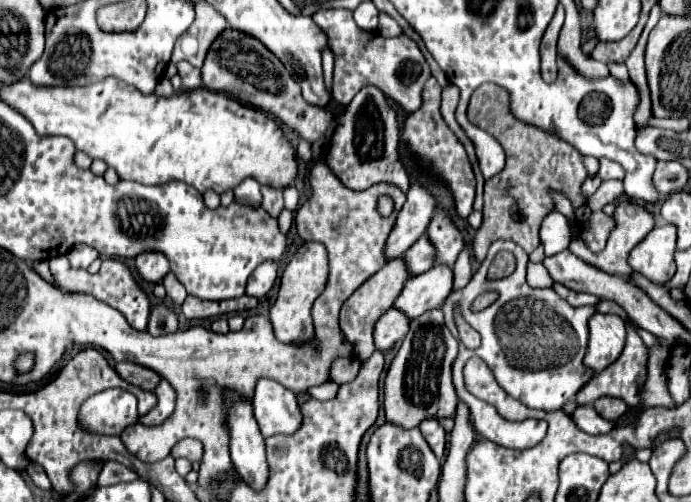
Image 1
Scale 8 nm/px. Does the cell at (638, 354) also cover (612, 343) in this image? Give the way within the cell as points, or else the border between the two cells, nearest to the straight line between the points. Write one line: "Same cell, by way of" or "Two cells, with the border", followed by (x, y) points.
Two cells, with the border (594, 375), (604, 372), (606, 370), (606, 367), (609, 367), (622, 354), (627, 337), (625, 322)

